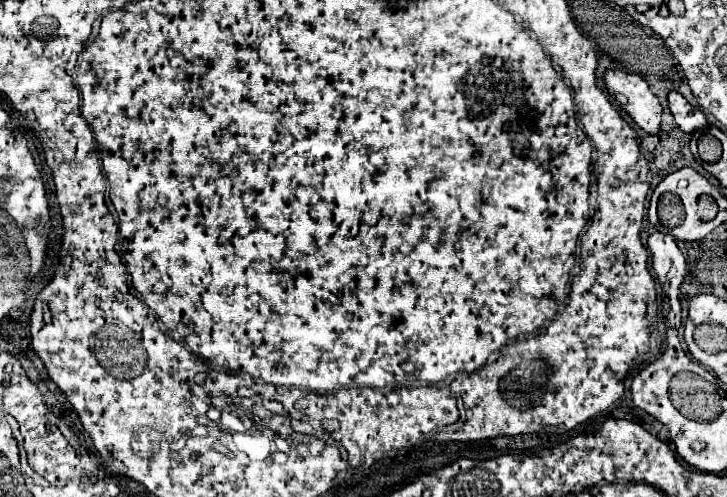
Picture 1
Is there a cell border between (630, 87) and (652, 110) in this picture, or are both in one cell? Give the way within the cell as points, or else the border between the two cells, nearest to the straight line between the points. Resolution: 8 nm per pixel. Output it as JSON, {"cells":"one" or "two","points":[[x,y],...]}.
{"cells":"one","points":[[638,101]]}

